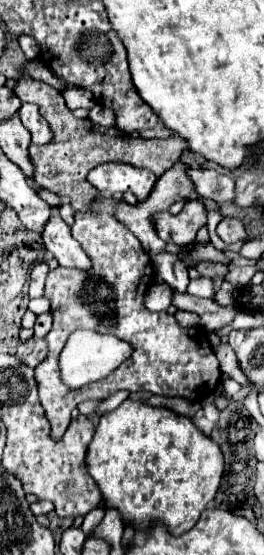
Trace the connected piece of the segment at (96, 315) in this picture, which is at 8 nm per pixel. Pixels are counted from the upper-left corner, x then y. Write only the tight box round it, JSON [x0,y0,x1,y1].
[34,213,220,439]

